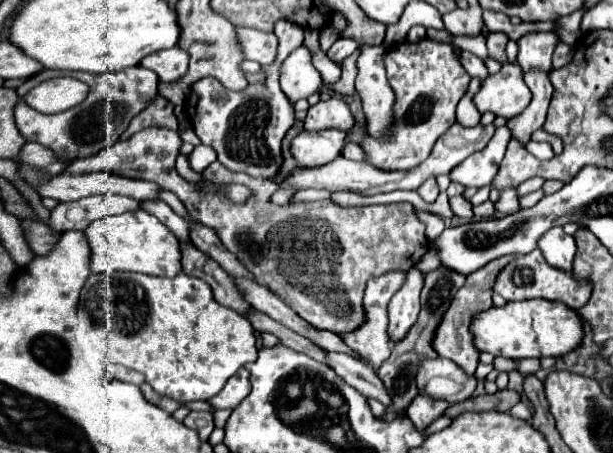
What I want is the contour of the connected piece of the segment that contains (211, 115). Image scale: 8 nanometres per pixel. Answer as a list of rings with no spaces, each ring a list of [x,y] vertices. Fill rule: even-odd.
[[[277,21],[277,57],[271,65],[263,65],[261,71],[265,79],[255,85],[247,85],[243,91],[229,91],[225,89],[215,77],[203,77],[193,83],[191,93],[183,105],[185,117],[191,121],[197,137],[203,145],[209,145],[217,153],[217,161],[223,163],[231,171],[245,171],[253,177],[273,177],[283,159],[281,159],[281,139],[287,129],[293,125],[295,109],[289,97],[279,87],[279,73],[281,63],[303,45],[303,29],[287,23]]]

